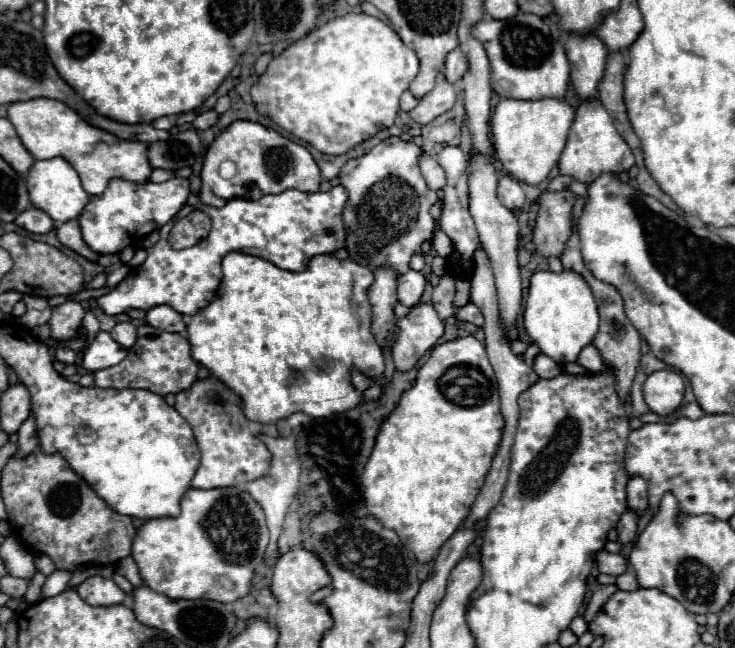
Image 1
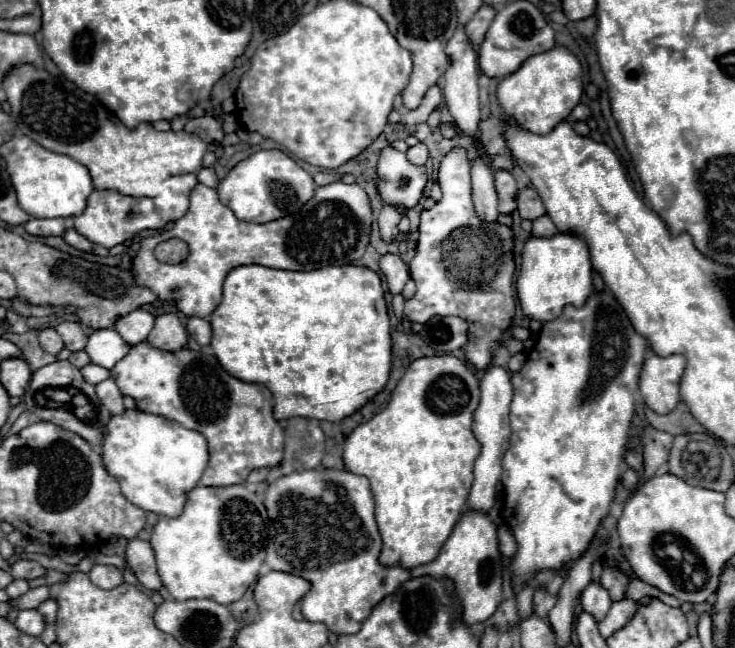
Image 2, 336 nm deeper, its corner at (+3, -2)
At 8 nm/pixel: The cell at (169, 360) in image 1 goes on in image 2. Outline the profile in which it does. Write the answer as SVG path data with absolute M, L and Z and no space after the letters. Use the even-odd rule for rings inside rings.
M163 313L155 319L155 327L149 333L147 341L157 349L177 351L181 347L187 347L187 331L175 313Z

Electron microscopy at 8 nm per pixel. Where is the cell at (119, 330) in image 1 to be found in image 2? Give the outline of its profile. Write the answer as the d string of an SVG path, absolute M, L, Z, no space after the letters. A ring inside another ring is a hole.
M137 309L137 311L131 311L129 315L121 317L117 323L115 323L115 329L119 331L119 335L129 343L129 345L137 345L141 341L147 339L149 331L153 329L153 321L155 317L145 311L145 309Z

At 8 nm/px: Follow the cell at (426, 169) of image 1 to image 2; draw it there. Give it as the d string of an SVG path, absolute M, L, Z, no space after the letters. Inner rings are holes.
M417 143L415 147L409 147L407 151L407 159L415 165L425 165L427 159L429 159L429 151L427 151L427 145L425 143Z

